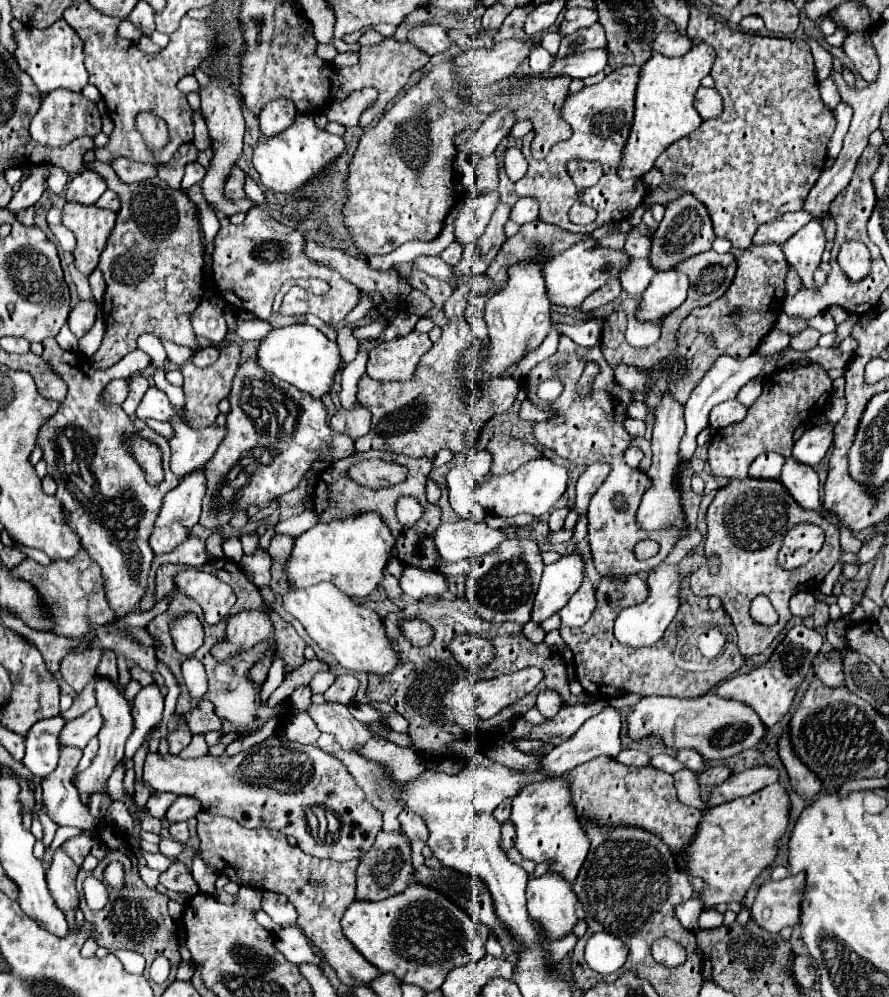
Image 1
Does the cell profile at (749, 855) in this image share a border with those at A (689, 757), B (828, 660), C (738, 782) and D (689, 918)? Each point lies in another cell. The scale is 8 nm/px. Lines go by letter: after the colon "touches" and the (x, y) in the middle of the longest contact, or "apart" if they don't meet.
A: apart
B: apart
C: touches (746, 795)
D: touches (701, 902)

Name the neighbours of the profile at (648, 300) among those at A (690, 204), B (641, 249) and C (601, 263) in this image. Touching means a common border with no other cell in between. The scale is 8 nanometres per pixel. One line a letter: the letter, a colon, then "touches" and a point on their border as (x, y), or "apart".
A: touches (665, 270)
B: apart
C: apart

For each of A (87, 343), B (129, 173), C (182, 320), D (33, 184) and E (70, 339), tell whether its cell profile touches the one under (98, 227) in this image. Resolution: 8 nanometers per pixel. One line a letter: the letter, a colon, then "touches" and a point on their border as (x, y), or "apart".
A: apart
B: apart
C: touches (107, 240)
D: apart
E: apart

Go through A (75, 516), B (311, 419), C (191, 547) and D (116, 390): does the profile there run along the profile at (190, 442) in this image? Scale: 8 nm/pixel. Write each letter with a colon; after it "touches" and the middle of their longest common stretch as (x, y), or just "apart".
A: touches (169, 460)
B: touches (216, 447)
C: apart
D: apart

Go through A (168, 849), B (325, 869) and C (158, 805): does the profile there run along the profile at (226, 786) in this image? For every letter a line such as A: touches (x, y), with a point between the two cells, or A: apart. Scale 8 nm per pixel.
A: apart
B: touches (245, 826)
C: touches (168, 791)

